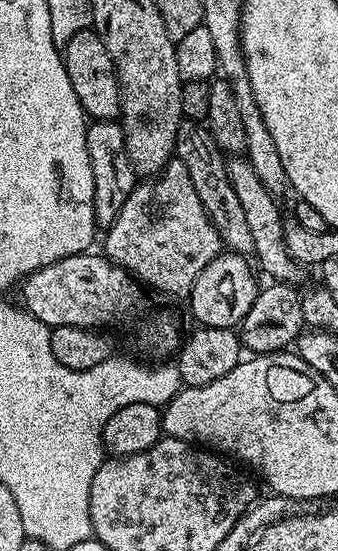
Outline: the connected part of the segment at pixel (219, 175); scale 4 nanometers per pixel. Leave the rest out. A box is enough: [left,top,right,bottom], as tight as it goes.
[175,119,254,254]

